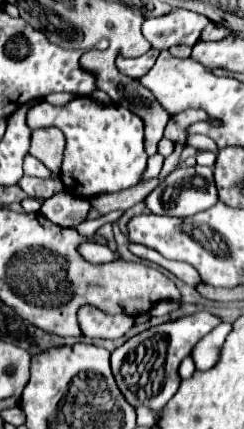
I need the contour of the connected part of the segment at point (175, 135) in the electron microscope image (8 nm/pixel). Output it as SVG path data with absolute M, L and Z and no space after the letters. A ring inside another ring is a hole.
M183 111L183 113L177 113L175 117L169 119L169 123L165 127L165 137L171 139L173 143L185 143L187 141L187 127L191 123L205 121L205 119L207 119L207 113L203 113L203 111Z

